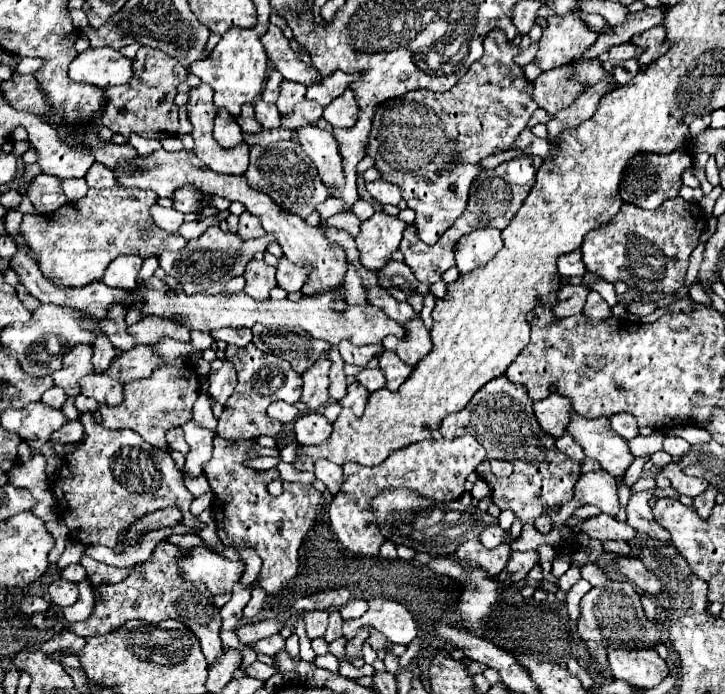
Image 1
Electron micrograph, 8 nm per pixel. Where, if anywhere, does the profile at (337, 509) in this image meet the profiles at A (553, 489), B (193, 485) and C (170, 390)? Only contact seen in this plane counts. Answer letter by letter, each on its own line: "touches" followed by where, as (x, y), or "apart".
A: touches (475, 440)
B: apart
C: apart

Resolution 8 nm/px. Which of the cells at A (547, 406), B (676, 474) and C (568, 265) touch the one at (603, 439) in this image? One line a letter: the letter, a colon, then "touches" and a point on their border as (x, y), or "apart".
A: touches (567, 421)
B: apart
C: apart

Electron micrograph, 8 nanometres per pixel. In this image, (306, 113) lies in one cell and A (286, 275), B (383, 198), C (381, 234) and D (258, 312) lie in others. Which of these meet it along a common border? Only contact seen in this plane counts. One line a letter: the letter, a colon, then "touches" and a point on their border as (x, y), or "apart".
A: apart
B: apart
C: apart
D: apart

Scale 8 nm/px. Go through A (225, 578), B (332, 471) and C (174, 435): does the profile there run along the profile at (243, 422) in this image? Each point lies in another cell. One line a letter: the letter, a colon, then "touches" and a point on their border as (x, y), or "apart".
A: apart
B: apart
C: apart

